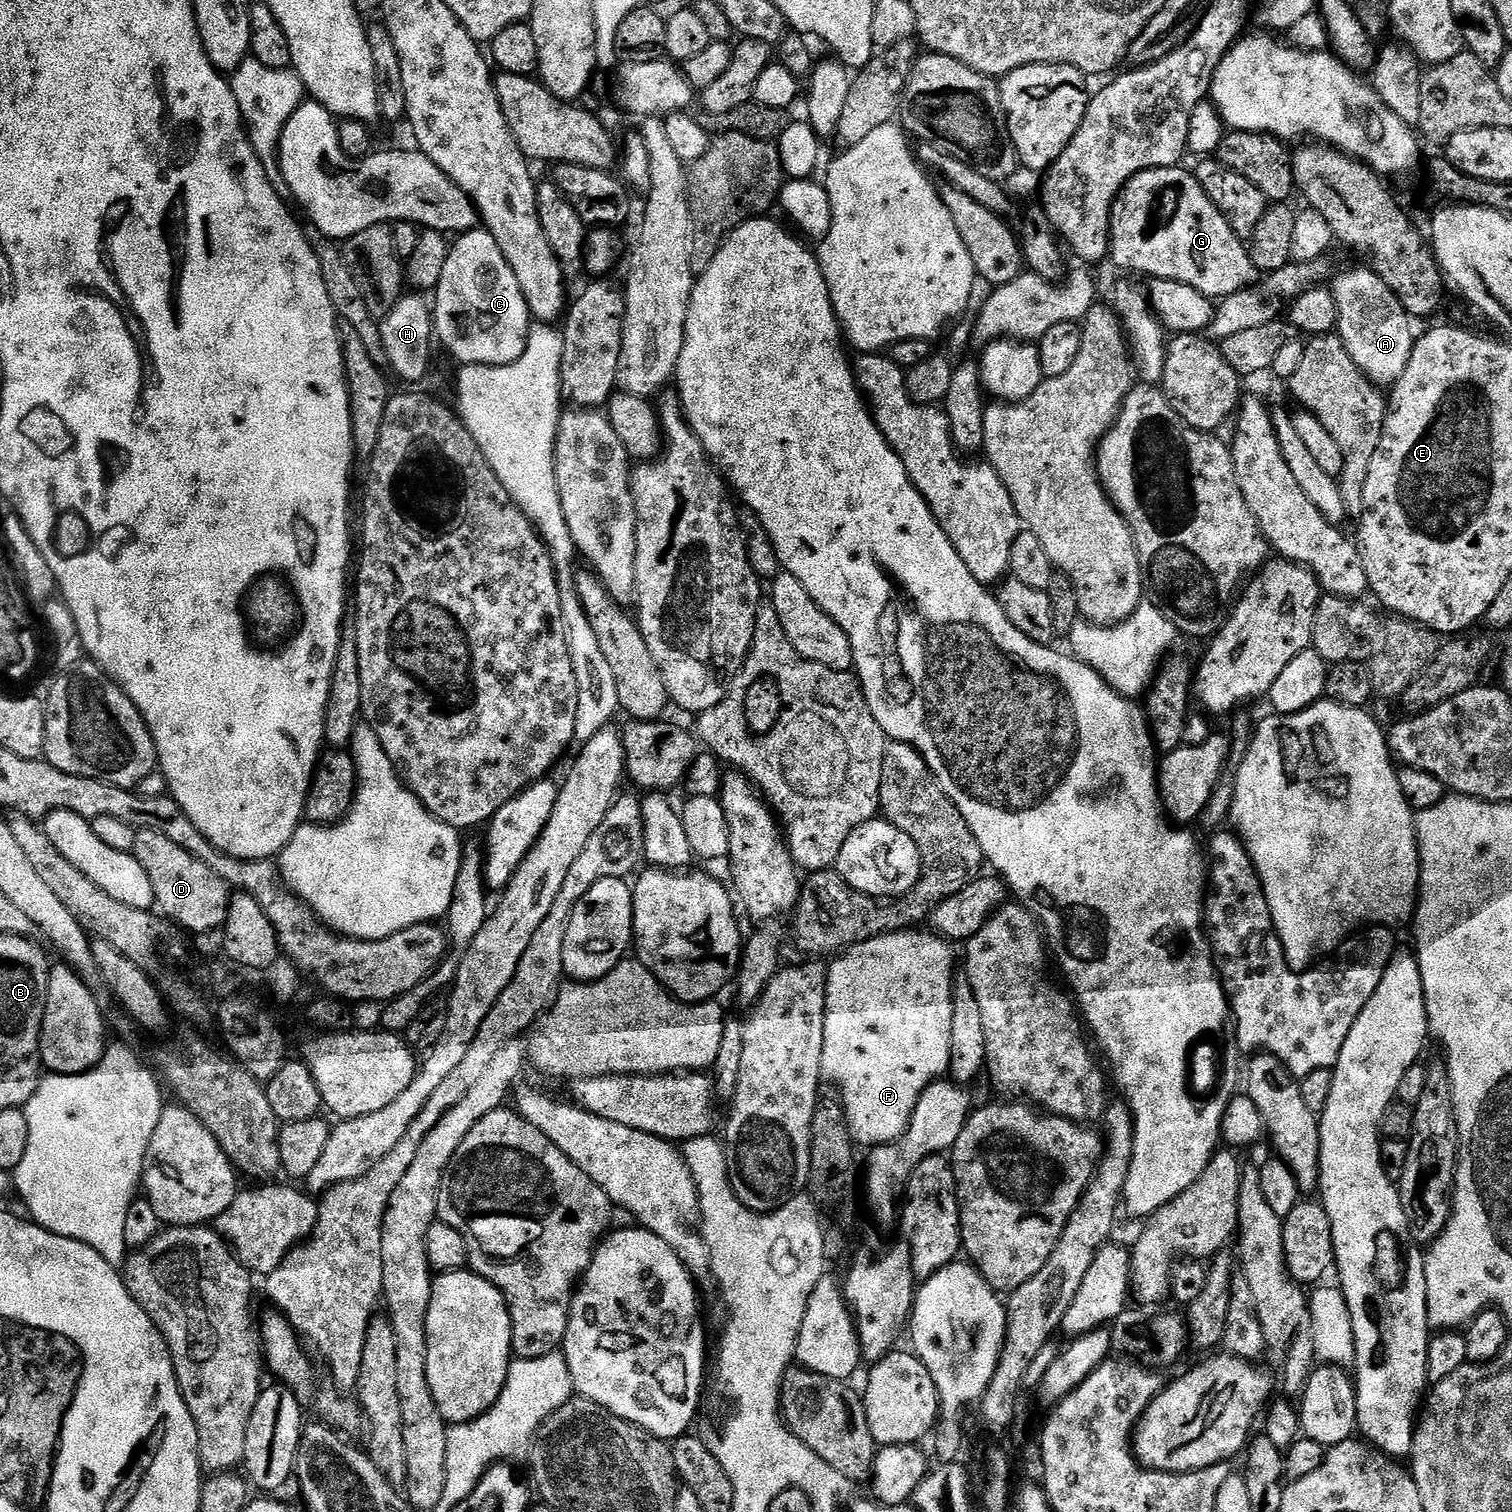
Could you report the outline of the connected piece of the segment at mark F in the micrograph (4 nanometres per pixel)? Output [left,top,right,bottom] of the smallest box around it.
[822,930,952,1146]

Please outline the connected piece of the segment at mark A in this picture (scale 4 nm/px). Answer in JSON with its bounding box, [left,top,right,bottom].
[1331,267,1417,390]

